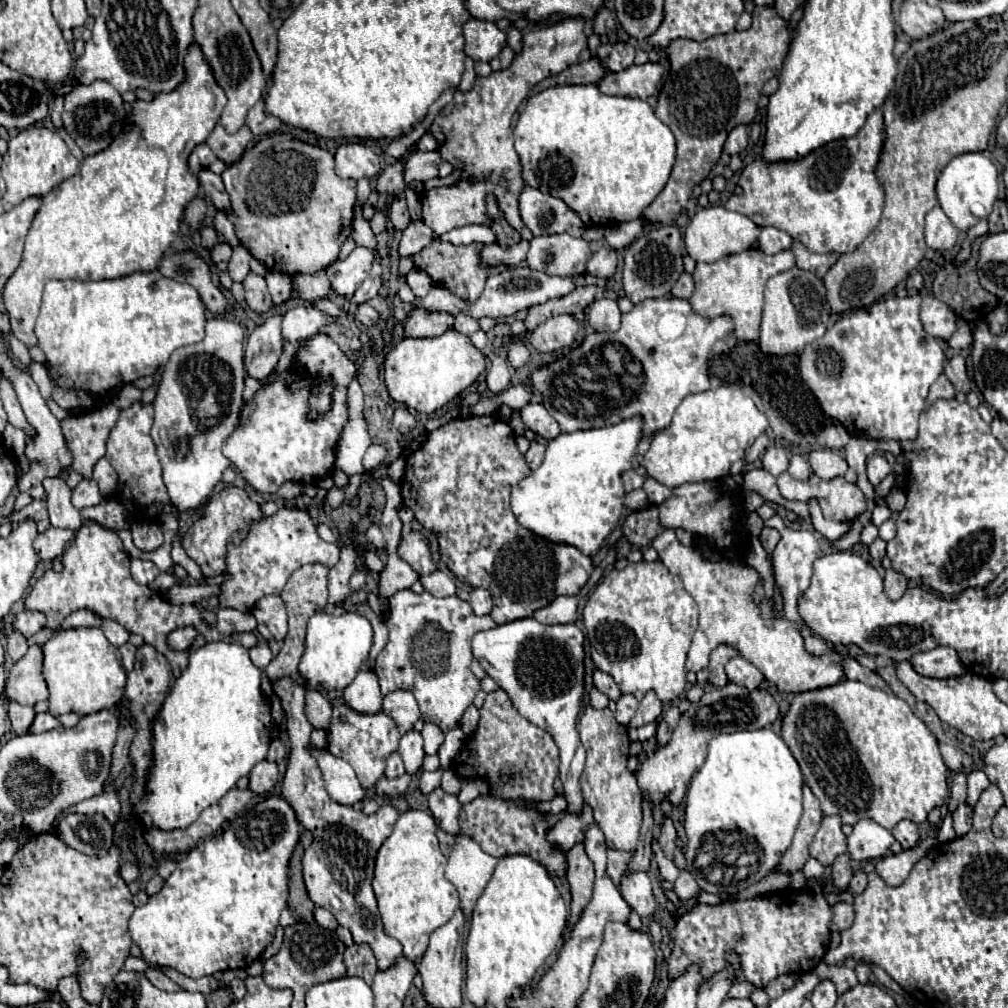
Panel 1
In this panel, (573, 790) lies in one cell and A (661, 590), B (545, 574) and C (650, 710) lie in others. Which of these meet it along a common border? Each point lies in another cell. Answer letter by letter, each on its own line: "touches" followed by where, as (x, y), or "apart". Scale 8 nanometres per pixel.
A: touches (583, 631)
B: touches (514, 620)
C: apart

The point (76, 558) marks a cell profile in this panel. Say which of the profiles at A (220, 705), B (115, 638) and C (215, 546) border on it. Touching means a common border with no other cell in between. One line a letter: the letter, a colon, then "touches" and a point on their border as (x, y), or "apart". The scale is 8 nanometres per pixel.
A: touches (205, 644)
B: touches (118, 623)
C: apart

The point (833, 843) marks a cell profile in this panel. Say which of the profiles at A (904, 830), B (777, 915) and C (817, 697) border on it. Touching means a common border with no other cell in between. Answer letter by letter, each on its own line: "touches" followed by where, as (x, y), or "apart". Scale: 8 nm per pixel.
A: apart
B: apart
C: touches (833, 815)

